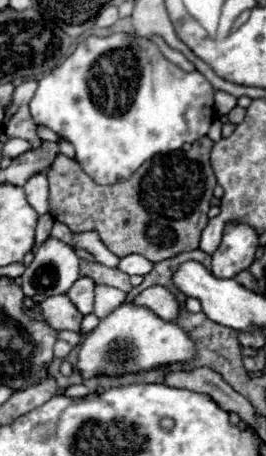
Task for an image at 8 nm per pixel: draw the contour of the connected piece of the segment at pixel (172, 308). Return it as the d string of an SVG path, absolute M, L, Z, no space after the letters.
M151 286L151 288L147 288L145 292L141 292L135 298L135 304L153 310L159 318L169 320L169 322L177 320L179 312L181 312L181 304L173 296L173 292L169 288L165 288L165 286Z

